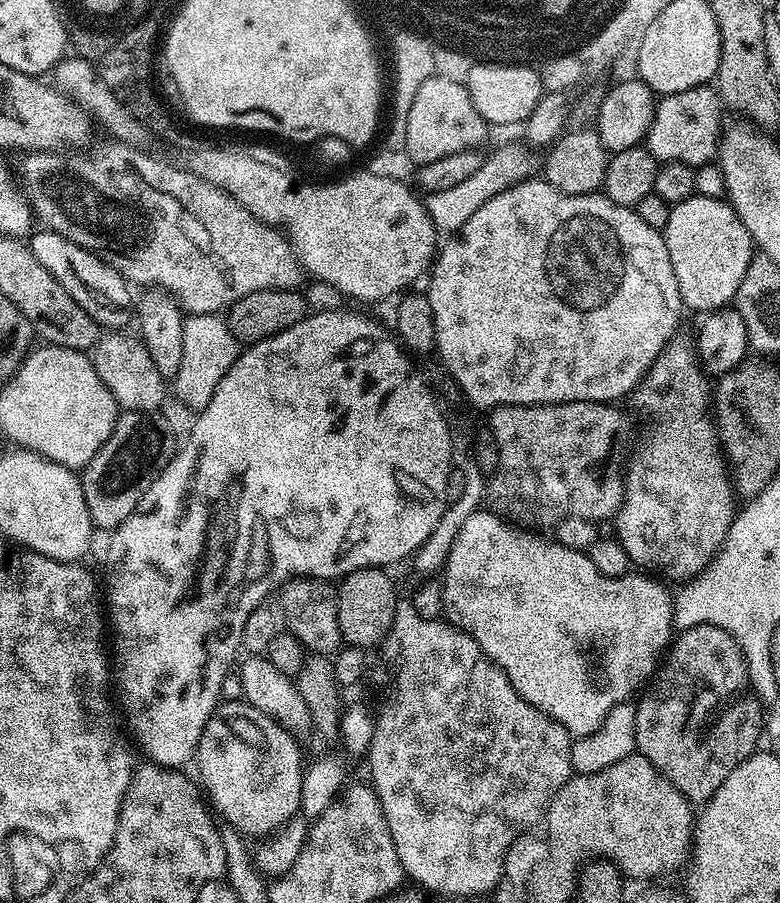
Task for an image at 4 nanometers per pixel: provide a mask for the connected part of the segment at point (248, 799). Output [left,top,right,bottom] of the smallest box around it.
[106,306,454,838]

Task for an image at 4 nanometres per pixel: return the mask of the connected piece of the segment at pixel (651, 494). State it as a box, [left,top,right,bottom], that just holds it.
[614,334,738,582]

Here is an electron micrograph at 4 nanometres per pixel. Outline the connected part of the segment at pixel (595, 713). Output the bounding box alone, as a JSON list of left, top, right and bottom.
[442,510,674,738]

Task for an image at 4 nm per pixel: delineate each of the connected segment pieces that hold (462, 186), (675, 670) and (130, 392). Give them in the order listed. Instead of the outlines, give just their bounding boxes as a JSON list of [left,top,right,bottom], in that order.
[[426,143,538,234],[635,624,762,806],[90,330,166,412]]

